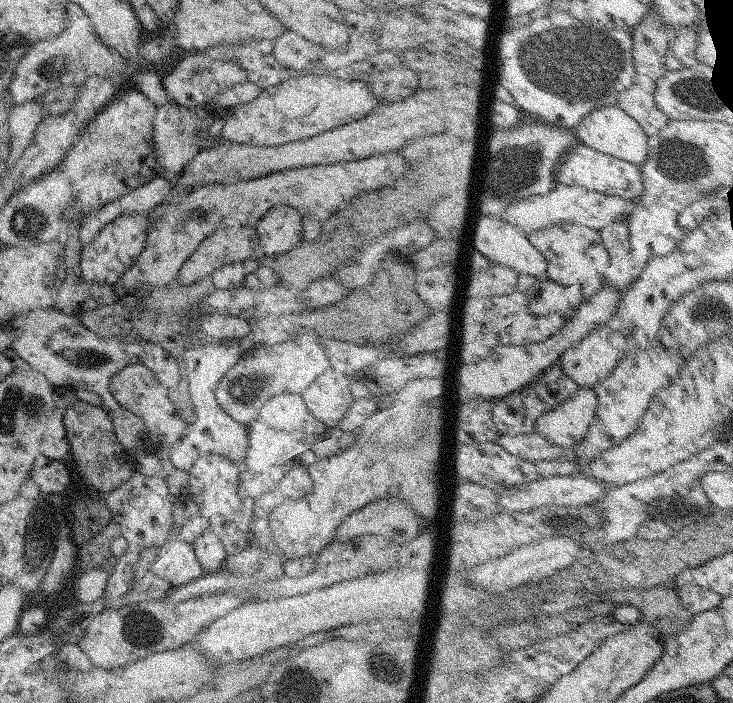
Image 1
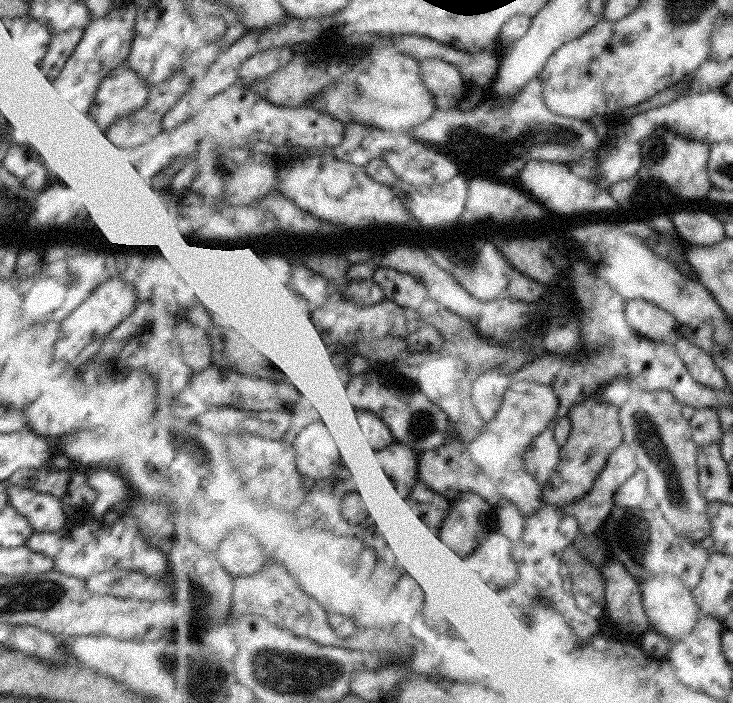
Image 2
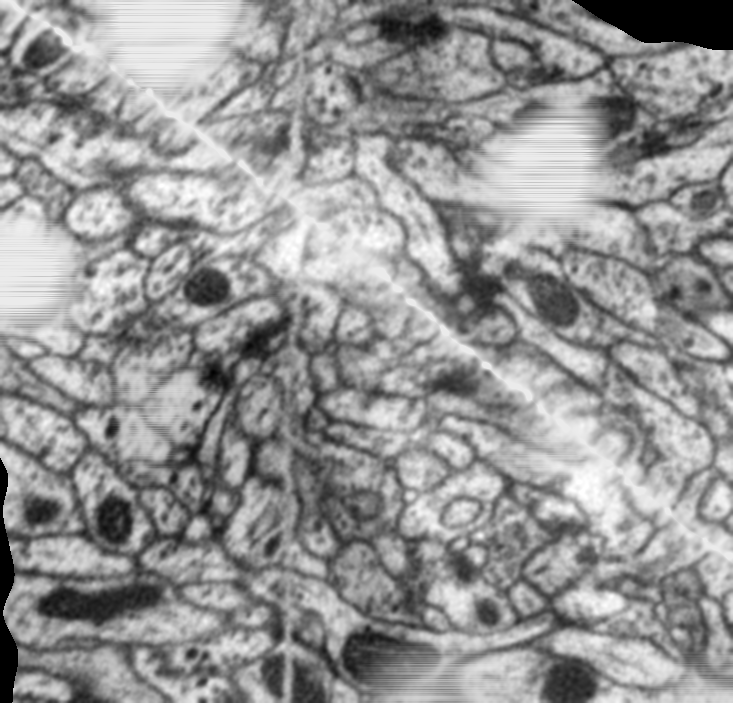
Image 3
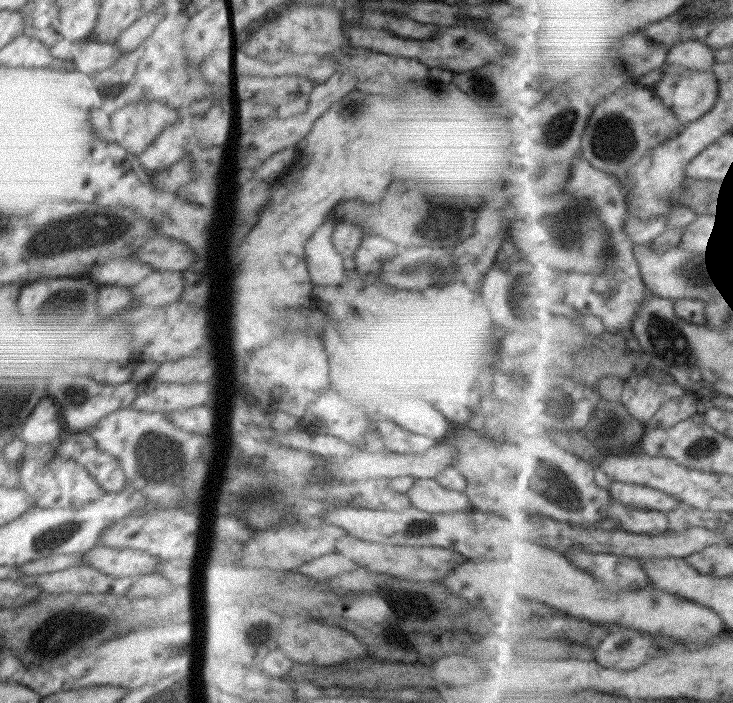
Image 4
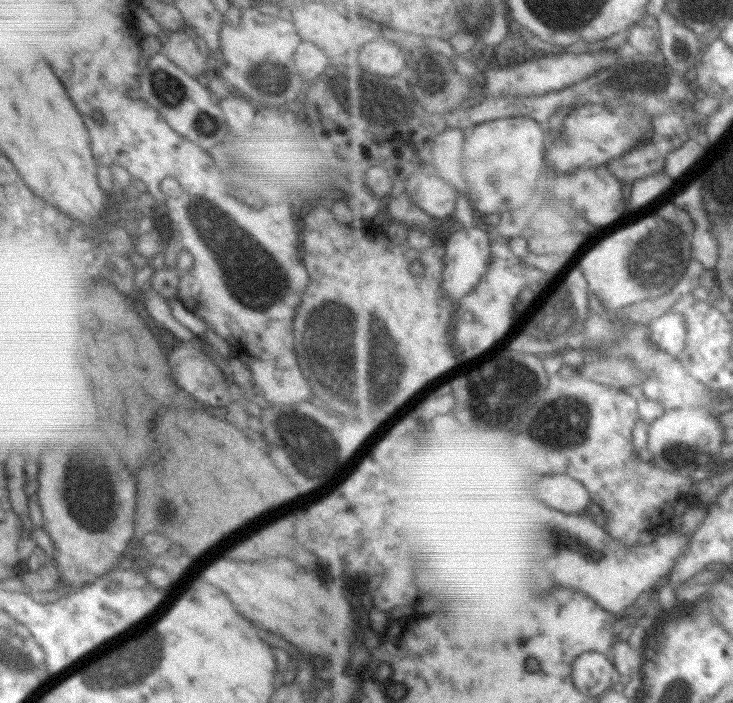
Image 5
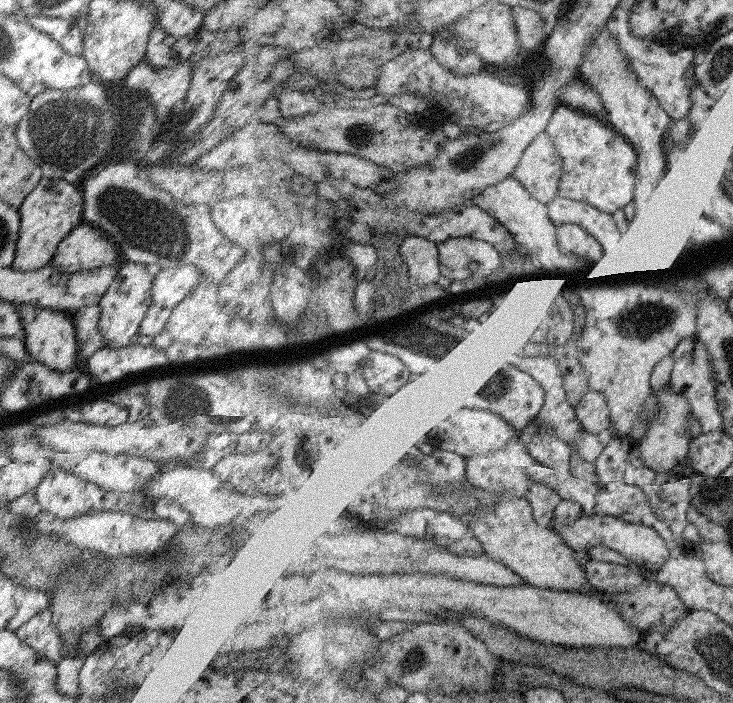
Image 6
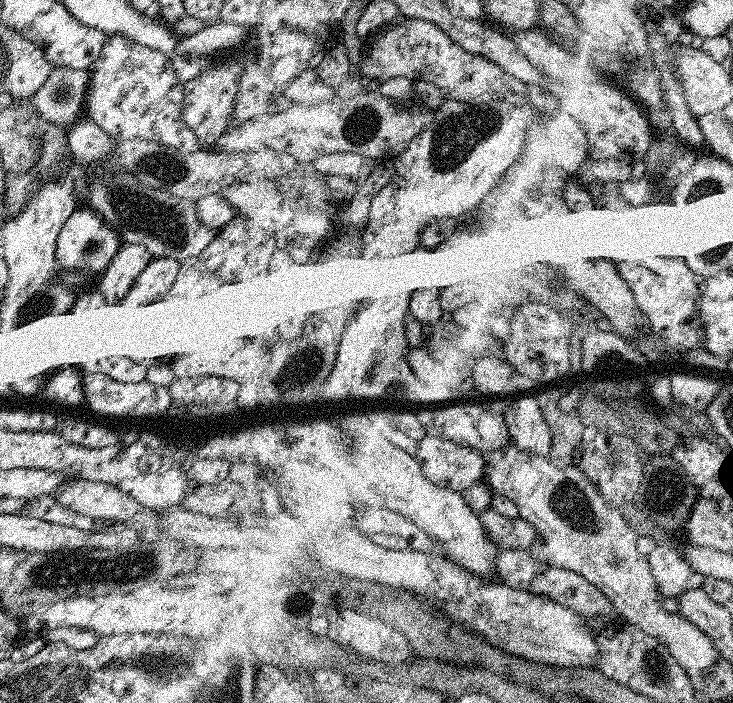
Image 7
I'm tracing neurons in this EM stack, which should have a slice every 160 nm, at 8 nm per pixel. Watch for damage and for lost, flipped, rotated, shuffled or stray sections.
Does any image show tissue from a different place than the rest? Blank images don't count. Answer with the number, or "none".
5

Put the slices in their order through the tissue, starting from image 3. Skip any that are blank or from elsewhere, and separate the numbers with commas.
3, 2, 1, 6, 7, 4

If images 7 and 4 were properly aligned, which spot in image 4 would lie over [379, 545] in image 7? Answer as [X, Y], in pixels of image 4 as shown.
[335, 568]

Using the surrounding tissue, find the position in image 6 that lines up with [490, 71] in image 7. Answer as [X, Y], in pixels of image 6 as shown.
[493, 96]

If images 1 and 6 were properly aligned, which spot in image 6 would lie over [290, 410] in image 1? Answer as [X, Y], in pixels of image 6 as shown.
[467, 420]

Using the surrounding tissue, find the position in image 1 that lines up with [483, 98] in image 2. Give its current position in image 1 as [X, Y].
[135, 18]

